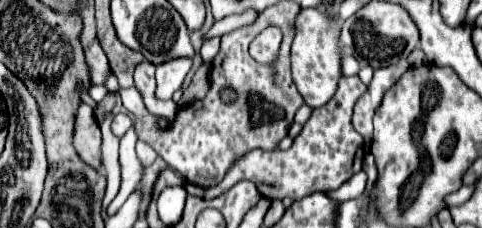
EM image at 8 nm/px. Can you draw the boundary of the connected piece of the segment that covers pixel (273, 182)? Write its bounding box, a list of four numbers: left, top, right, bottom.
[205,75,365,199]

